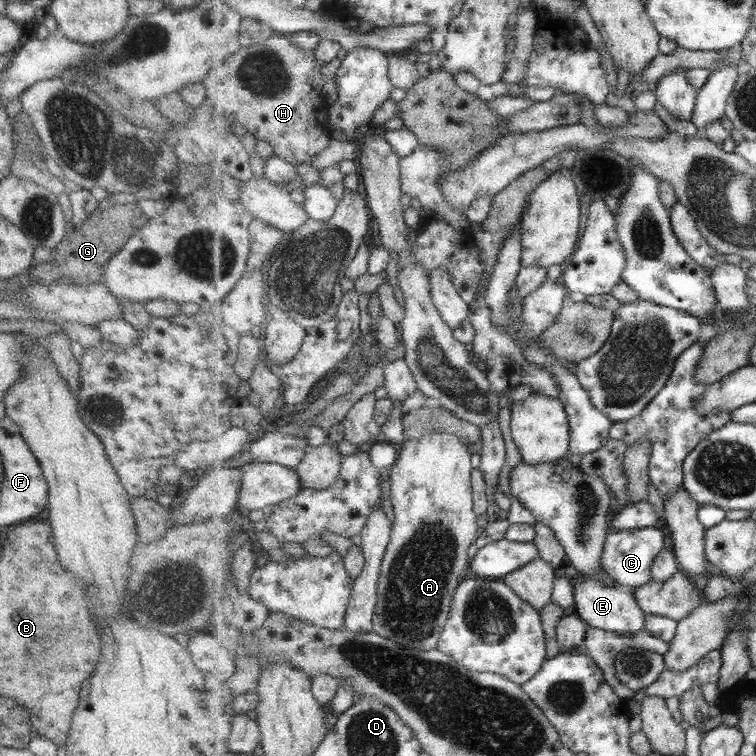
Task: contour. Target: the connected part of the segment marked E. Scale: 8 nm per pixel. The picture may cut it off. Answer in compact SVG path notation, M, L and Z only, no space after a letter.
M583 576L569 579L573 583L574 606L577 615L589 626L619 634L635 634L639 630L646 630L646 612L639 608L639 603L631 589L620 591L616 587L603 584L598 579L585 579Z

